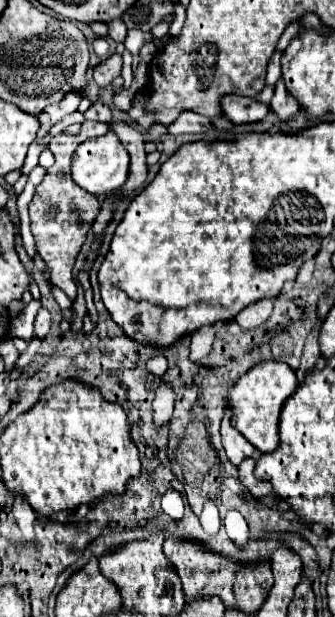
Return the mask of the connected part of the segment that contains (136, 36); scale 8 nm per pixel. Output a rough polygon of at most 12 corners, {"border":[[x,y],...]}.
{"border":[[129,30],[125,48],[133,54],[132,70],[137,70],[139,48],[151,42],[149,32]]}

